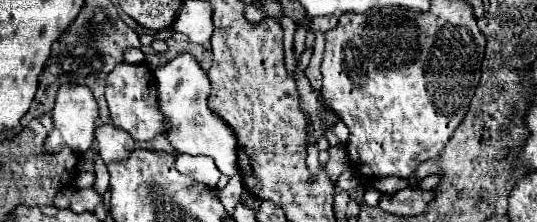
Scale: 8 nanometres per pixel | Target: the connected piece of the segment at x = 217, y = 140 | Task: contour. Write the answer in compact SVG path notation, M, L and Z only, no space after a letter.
M179 54L175 60L155 70L155 80L159 92L159 108L165 116L167 140L171 148L179 154L211 156L223 174L235 176L239 172L235 152L237 138L233 136L231 128L215 112L209 110L207 98L211 94L211 82L207 74L199 68L197 60L191 54Z

